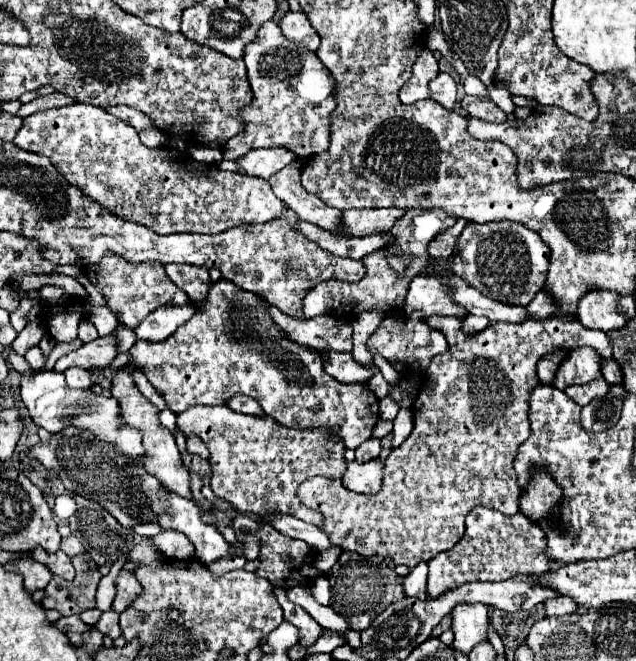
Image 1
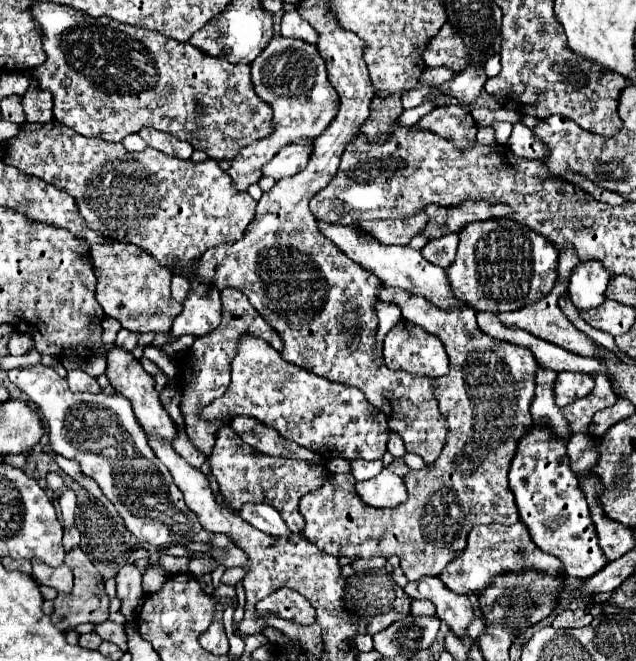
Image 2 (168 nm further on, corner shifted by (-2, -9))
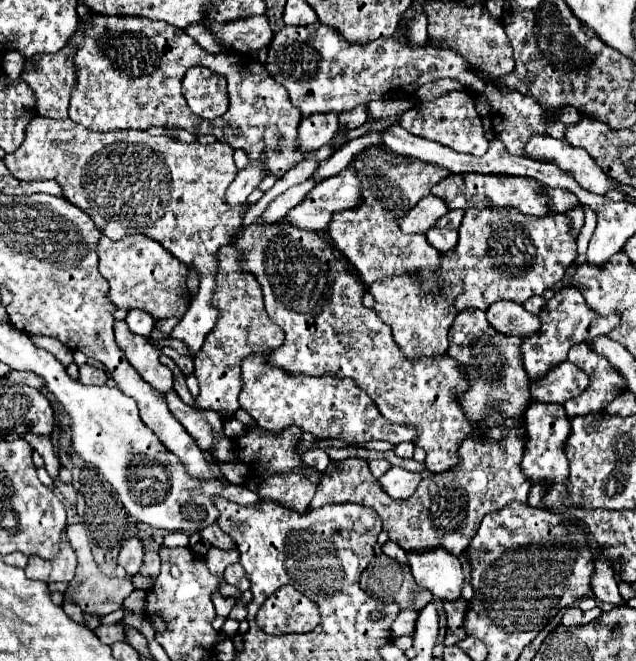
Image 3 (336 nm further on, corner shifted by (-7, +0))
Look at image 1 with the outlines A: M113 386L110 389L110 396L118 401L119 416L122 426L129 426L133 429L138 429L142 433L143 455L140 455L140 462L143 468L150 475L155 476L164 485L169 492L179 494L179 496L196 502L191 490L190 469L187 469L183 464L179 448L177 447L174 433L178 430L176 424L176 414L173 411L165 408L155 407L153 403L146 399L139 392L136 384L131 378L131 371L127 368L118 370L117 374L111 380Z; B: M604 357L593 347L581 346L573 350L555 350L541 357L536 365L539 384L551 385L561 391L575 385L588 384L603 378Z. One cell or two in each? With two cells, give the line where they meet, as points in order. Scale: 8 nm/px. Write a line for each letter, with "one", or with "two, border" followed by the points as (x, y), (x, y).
A: two, border (159, 409), (157, 413), (159, 423), (172, 435)
B: two, border (569, 351), (556, 368), (553, 385)

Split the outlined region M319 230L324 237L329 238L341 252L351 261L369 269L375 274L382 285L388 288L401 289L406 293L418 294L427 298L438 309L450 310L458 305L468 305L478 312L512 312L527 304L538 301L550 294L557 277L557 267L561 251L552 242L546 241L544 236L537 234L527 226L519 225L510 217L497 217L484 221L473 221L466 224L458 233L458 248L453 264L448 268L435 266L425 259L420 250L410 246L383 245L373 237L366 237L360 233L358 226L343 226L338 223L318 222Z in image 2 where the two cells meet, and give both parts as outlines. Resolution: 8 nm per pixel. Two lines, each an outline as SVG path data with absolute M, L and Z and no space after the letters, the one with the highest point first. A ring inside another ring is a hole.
M510 217L466 224L458 233L453 264L444 269L454 296L478 312L512 312L550 294L557 277L561 251L544 236Z
M318 222L319 230L324 237L329 238L341 252L344 252L351 261L369 269L375 274L382 285L388 288L401 289L406 293L418 294L427 298L438 309L450 310L465 303L454 296L444 268L435 266L425 259L420 250L410 246L383 245L373 237L366 237L360 233L358 226L343 226L338 223Z

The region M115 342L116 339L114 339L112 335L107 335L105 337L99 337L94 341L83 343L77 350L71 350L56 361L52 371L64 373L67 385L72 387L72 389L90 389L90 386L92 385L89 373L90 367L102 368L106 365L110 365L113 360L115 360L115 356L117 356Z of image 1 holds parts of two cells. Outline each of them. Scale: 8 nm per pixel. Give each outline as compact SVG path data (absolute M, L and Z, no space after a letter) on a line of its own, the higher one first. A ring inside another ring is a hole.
M107 335L83 343L77 350L71 350L56 361L52 371L64 373L67 368L72 366L79 366L82 369L89 370L90 367L102 368L110 365L117 356L115 342L116 339L112 335Z
M72 366L64 371L64 376L69 387L72 389L90 389L92 382L87 369L79 366Z

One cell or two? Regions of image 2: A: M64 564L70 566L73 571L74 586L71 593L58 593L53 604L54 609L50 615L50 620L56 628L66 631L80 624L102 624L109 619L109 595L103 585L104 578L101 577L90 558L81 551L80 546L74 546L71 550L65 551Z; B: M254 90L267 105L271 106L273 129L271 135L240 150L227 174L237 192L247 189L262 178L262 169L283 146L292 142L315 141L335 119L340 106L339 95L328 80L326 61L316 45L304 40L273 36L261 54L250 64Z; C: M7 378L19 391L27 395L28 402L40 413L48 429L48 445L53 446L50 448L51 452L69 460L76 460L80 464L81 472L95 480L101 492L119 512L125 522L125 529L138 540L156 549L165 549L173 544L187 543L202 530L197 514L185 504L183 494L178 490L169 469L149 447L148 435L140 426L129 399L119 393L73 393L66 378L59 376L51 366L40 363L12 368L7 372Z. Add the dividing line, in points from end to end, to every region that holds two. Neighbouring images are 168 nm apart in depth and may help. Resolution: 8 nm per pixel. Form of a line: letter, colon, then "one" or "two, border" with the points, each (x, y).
A: one
B: one
C: one

